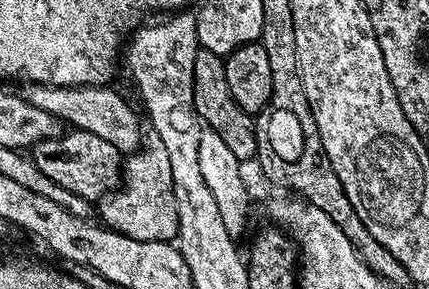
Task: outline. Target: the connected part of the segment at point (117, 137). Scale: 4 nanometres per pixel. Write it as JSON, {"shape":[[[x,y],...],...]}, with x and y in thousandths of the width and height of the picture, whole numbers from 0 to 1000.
{"shape":[[[58,287],[47,298],[44,329],[63,356],[72,356],[72,370],[91,370],[114,398],[128,398],[168,443],[212,453],[212,467],[231,467],[231,481],[249,481],[249,495],[280,516],[284,533],[317,529],[331,512],[329,419],[310,394],[308,370],[263,311],[263,301]]]}

